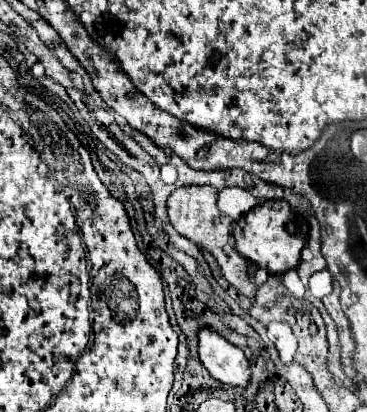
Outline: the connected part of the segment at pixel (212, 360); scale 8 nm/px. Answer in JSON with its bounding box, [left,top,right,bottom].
[199,328,251,388]

